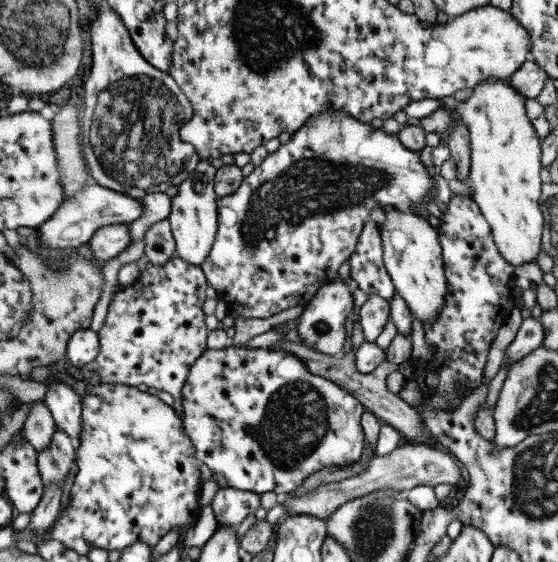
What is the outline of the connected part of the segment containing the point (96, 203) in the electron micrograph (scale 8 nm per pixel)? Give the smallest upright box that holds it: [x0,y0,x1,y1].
[38,184,142,248]

